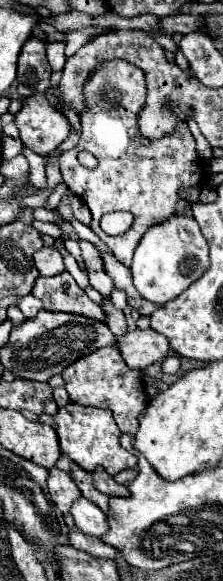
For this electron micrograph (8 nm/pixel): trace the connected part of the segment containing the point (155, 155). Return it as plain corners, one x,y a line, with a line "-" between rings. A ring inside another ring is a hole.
112,59
112,61
100,63
84,83
84,103
86,103
86,111
80,115
82,135
80,135
74,149
60,155
60,159
58,159
60,171
62,171
66,187
74,195
82,197
84,203
88,205
88,209
92,213
90,229
114,251
114,255
116,255
116,259
120,259
120,263
130,267
132,255
134,255
134,249
136,249
140,237
152,225
162,223
164,219
168,219
174,213
176,201
180,199
180,197
176,197
178,189
196,187
196,185
202,183
202,179
204,179
204,163
200,161
200,157
196,153
194,137
192,137
188,125
184,123
184,119
176,125
176,133
166,135
162,139
152,139
150,141
140,133
138,115
140,115
140,111
144,109
144,103
146,103
146,81
144,81
144,73
138,67
134,67
132,63
122,61
122,59
-
80,151
90,151
98,159
98,167
96,169
82,167
78,163
78,159
76,159
76,155
-
110,211
130,211
134,215
134,223
124,235
112,237
112,235
106,235
100,229
100,217
104,213
110,213

